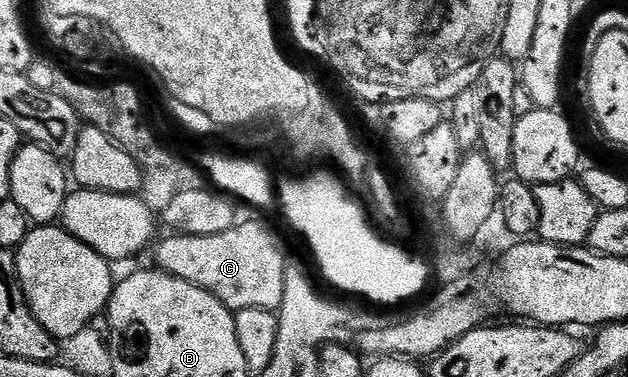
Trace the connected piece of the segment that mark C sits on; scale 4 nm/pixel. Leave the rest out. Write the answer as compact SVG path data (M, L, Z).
M237 222L235 227L226 229L226 233L213 235L181 235L172 233L169 239L161 238L155 244L155 266L167 275L178 277L182 281L190 281L190 285L198 285L206 289L218 301L222 301L228 310L235 313L242 309L266 309L279 312L284 296L284 268L286 258L284 251L276 244L276 239L260 223Z

